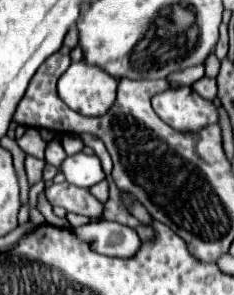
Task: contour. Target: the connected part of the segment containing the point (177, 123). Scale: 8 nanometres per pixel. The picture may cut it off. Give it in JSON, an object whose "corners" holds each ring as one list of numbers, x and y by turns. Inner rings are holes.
{"corners":[[185,86,153,98,155,114,179,132,197,132,207,124,217,124,217,108]]}

